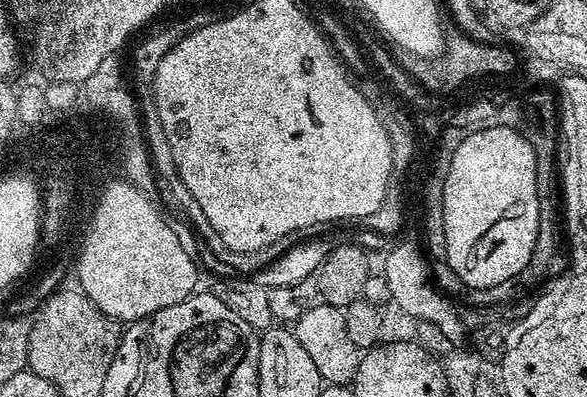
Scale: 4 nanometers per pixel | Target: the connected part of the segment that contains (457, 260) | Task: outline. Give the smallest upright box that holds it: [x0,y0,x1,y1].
[442,126,539,289]

